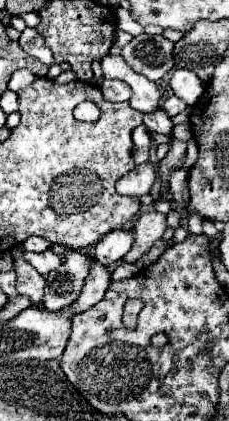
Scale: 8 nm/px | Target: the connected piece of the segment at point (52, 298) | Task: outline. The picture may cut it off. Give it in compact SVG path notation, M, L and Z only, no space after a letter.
M55 247L55 251L65 253L67 259L45 279L47 285L43 295L43 307L47 311L59 311L63 307L69 307L79 297L79 291L87 277L87 255L67 247Z

